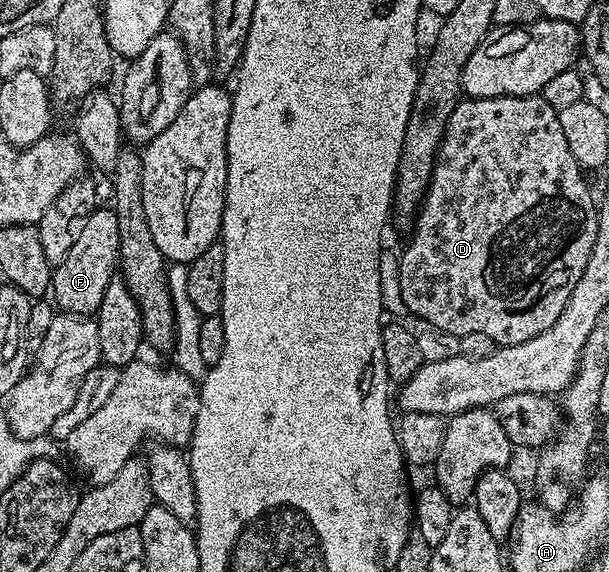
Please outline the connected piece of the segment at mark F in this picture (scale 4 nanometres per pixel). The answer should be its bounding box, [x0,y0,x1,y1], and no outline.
[50,207,119,314]

